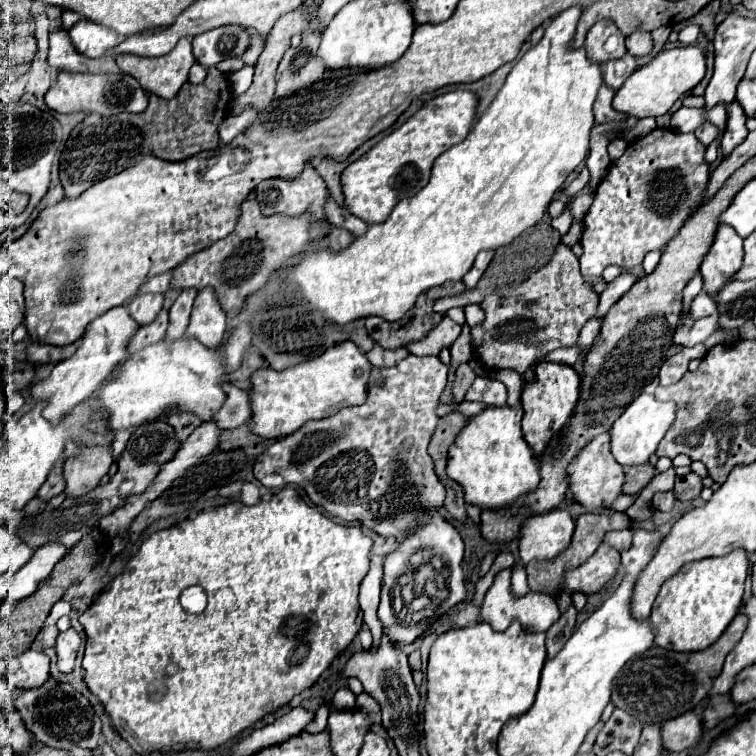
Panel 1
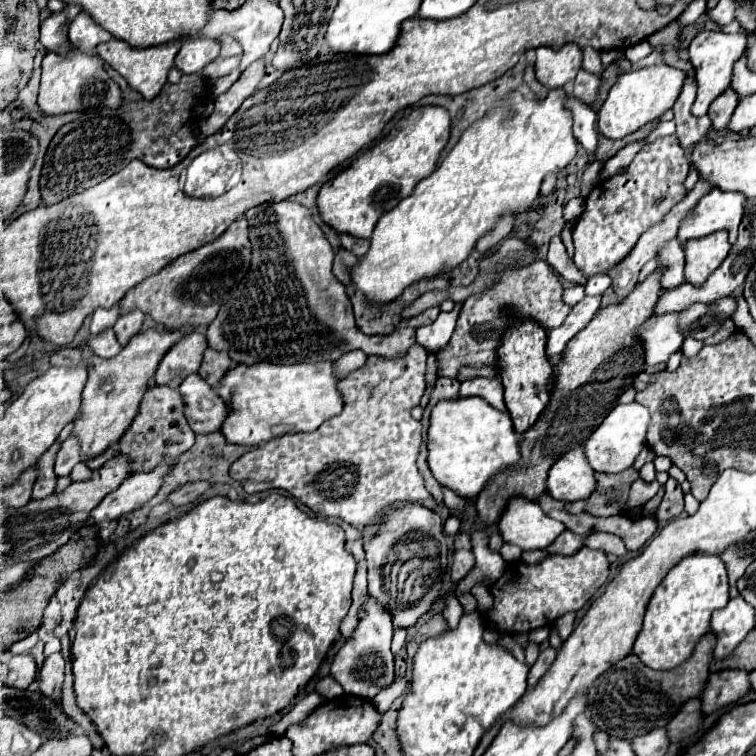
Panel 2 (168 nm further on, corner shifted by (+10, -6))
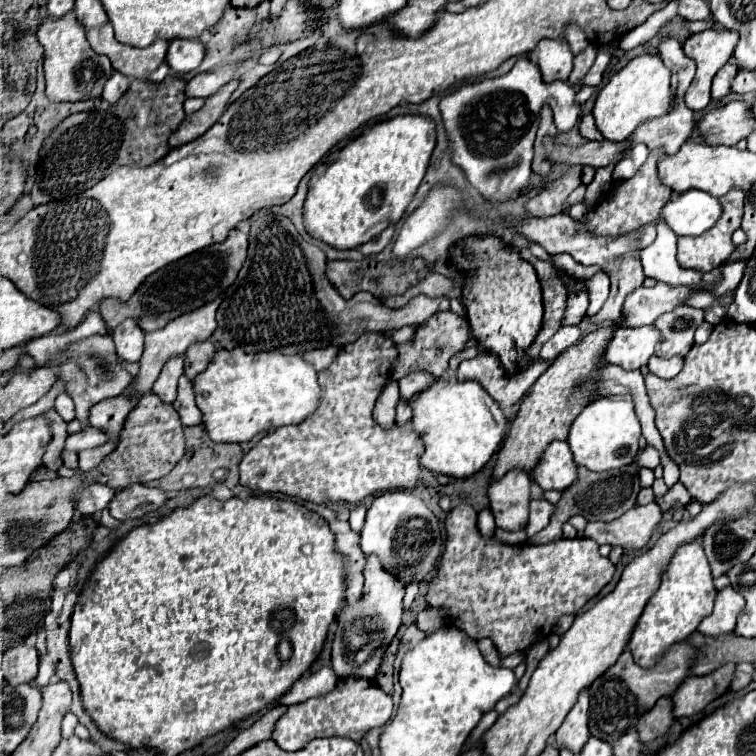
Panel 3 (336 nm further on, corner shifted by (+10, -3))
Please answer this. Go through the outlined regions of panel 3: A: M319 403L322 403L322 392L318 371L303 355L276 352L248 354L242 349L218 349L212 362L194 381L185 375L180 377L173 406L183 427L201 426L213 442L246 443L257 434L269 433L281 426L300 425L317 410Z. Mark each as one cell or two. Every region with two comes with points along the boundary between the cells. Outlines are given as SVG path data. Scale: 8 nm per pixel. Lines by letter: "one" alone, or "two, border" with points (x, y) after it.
A: two, border (193, 381), (194, 399), (201, 412), (203, 426)

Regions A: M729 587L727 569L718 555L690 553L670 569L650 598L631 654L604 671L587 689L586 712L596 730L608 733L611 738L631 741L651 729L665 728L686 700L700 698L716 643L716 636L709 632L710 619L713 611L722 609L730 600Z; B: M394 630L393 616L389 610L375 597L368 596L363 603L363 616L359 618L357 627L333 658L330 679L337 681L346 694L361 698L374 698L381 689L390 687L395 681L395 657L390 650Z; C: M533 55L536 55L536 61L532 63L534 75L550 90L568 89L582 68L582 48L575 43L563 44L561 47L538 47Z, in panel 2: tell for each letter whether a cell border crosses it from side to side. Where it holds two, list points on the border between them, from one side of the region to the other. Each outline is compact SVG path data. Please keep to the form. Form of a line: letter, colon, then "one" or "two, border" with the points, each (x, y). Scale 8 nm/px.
A: two, border (709, 632), (697, 640), (682, 662), (669, 669), (651, 668), (635, 654), (631, 654)
B: one
C: one

